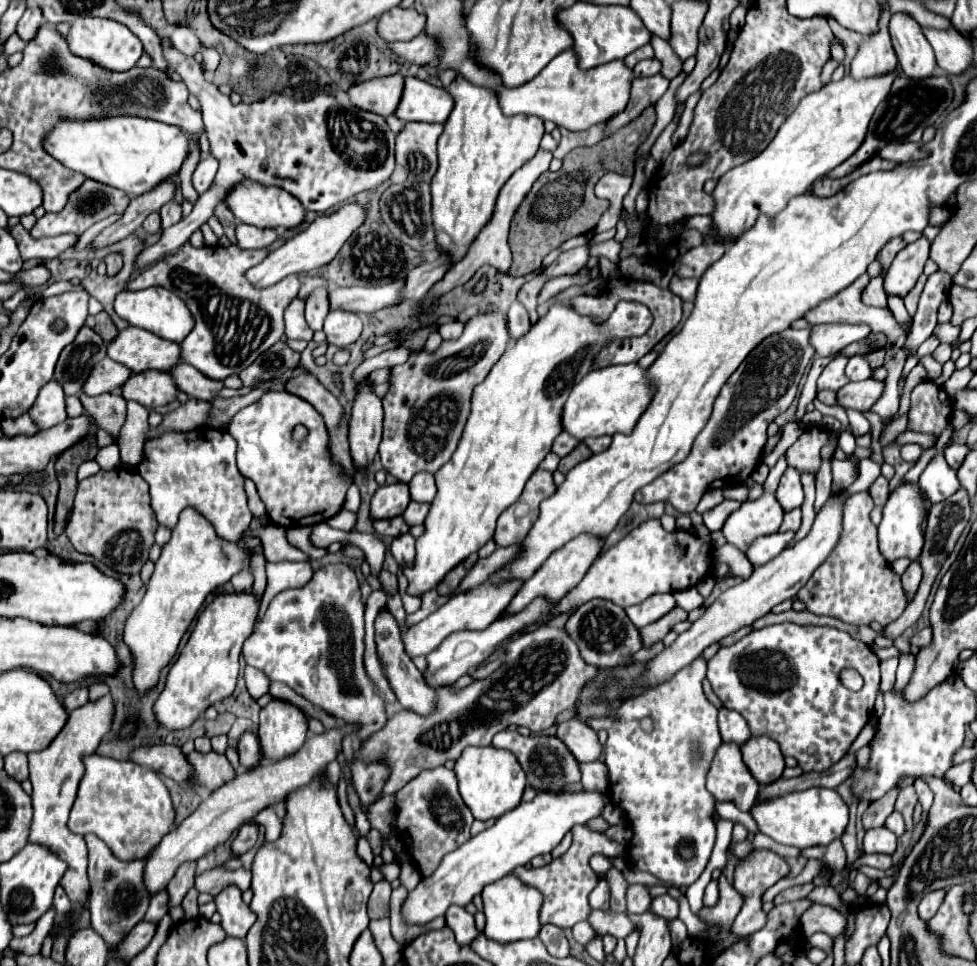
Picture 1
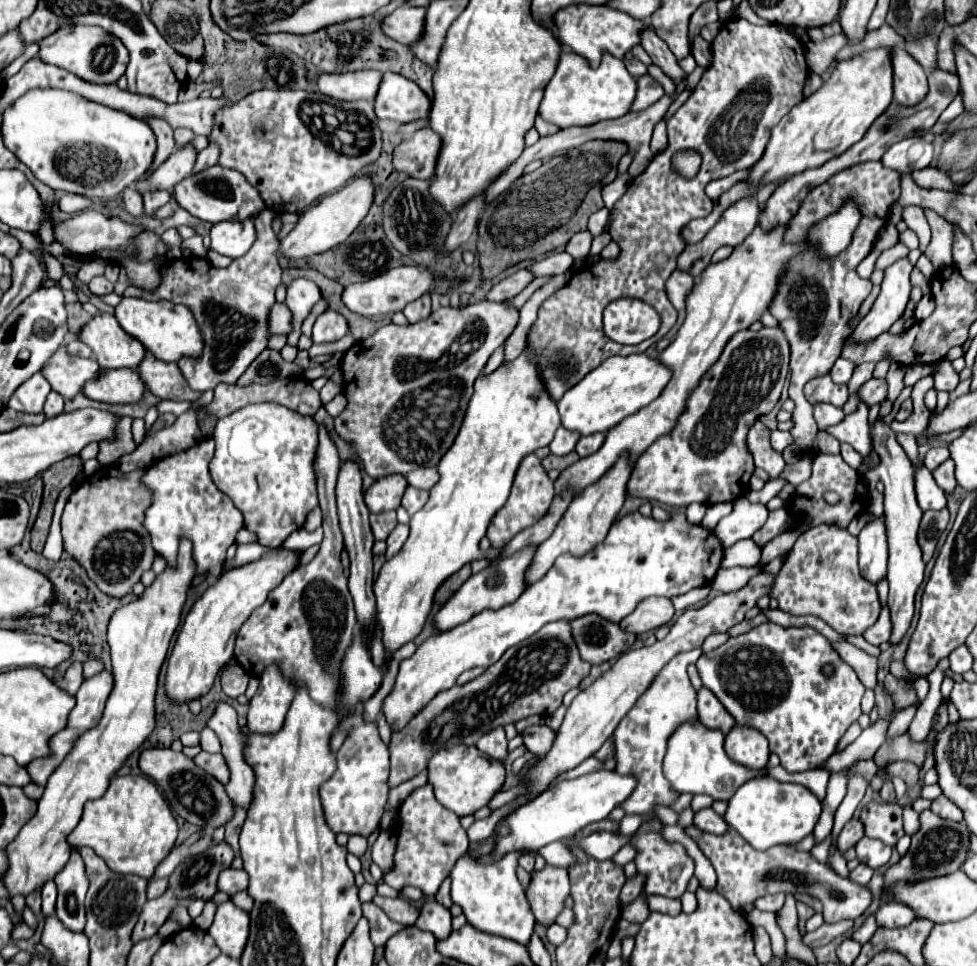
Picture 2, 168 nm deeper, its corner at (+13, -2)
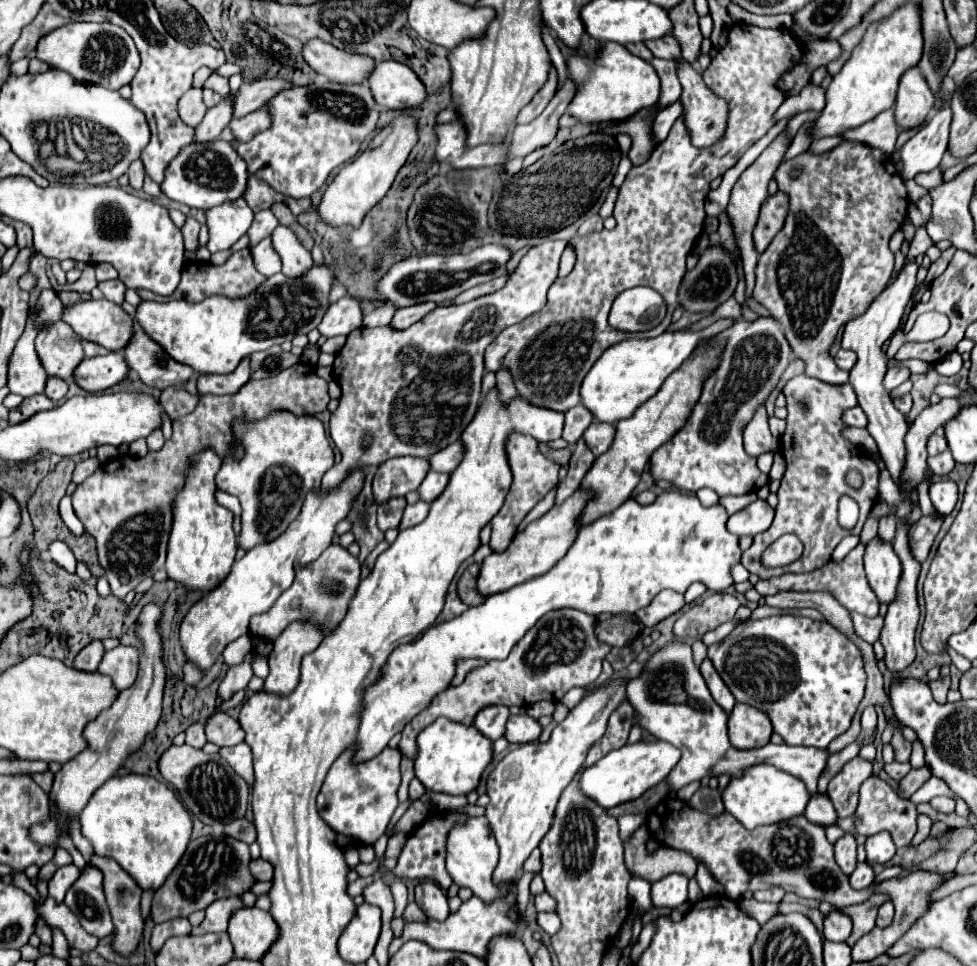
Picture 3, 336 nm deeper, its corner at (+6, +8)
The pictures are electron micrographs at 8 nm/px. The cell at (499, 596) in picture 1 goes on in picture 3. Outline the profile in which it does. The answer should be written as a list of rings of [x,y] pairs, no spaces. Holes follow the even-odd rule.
[[[577,490],[573,498],[565,500],[565,504],[551,508],[545,516],[531,522],[523,532],[515,534],[515,538],[507,550],[489,554],[481,564],[481,572],[477,578],[477,592],[483,598],[487,598],[487,596],[505,592],[513,586],[519,586],[523,582],[529,582],[529,580],[549,572],[555,566],[555,562],[561,558],[561,554],[565,554],[571,548],[571,544],[577,536],[575,520],[581,514],[587,498],[589,496],[583,490]]]

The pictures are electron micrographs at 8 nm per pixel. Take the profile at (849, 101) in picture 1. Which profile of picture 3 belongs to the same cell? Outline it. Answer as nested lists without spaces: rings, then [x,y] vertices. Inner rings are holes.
[[[909,2],[895,10],[891,16],[873,22],[861,42],[853,48],[849,60],[833,76],[827,88],[827,104],[813,120],[813,126],[807,128],[811,140],[825,136],[843,136],[847,130],[853,130],[869,120],[873,120],[883,110],[893,108],[897,98],[899,78],[905,70],[919,64],[923,48],[921,22],[917,14],[917,2]]]

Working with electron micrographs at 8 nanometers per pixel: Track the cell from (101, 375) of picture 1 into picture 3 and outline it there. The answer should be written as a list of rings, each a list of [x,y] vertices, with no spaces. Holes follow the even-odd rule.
[[[61,320],[37,336],[35,350],[47,374],[67,382],[73,380],[75,368],[85,358],[81,338],[73,332],[73,328],[69,328],[69,324]]]

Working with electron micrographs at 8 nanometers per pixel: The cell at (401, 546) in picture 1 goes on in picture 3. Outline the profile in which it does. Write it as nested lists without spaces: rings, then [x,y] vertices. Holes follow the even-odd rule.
[[[417,502],[417,504],[413,504],[413,506],[407,506],[405,508],[405,514],[403,514],[403,520],[401,520],[401,524],[399,524],[399,530],[405,530],[405,528],[409,528],[421,523],[429,513],[430,504],[425,504],[425,502]]]

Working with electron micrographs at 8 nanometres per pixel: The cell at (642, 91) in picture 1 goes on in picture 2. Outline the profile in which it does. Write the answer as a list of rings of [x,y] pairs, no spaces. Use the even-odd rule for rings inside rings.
[[[644,74],[638,78],[638,94],[636,94],[636,100],[632,104],[632,110],[634,112],[646,110],[654,102],[658,102],[658,98],[662,98],[662,96],[664,96],[662,84],[654,82],[654,78],[650,78],[650,74]]]

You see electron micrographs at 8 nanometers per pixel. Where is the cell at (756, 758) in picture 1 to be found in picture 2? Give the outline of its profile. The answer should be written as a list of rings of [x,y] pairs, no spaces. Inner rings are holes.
[[[734,724],[734,728],[726,734],[724,742],[726,754],[748,768],[764,768],[768,764],[768,742],[766,736],[752,726],[740,726]]]

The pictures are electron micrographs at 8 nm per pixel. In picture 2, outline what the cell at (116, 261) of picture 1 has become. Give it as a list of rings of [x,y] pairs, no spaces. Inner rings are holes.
[[[104,276],[100,278],[94,278],[90,284],[88,284],[88,290],[94,294],[94,296],[104,296],[104,294],[110,294],[114,290],[114,284],[110,284]]]

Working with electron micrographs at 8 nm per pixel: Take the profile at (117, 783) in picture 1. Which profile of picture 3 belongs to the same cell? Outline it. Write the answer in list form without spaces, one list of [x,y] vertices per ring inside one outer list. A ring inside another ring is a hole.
[[[125,774],[107,780],[91,796],[79,816],[79,824],[81,834],[91,842],[93,850],[117,860],[143,890],[157,890],[163,884],[181,860],[191,836],[191,816],[175,792],[153,776],[143,774]]]

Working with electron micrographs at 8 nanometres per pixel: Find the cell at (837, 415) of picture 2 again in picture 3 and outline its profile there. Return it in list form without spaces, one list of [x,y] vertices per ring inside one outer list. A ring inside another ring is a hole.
[[[857,406],[857,408],[847,408],[841,418],[843,418],[843,422],[849,424],[849,426],[865,426],[865,424],[867,424],[865,412],[863,412],[859,406]]]

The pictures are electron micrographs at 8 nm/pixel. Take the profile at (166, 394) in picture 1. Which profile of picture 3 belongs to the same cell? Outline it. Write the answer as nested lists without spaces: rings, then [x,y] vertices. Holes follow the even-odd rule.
[[[109,352],[107,356],[85,358],[75,374],[75,382],[87,392],[103,392],[129,376],[129,366],[123,354]]]

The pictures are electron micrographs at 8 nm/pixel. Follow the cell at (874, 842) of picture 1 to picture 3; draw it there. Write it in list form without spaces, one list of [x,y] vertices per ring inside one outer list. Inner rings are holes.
[[[879,832],[867,838],[865,842],[865,850],[867,850],[867,862],[889,862],[895,854],[895,844],[889,832]]]

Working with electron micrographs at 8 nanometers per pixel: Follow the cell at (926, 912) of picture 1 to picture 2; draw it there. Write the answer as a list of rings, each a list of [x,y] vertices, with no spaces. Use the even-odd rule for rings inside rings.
[[[888,902],[888,904],[880,904],[874,918],[876,918],[878,926],[900,928],[900,926],[906,926],[906,924],[910,924],[914,920],[914,912],[904,904]]]

